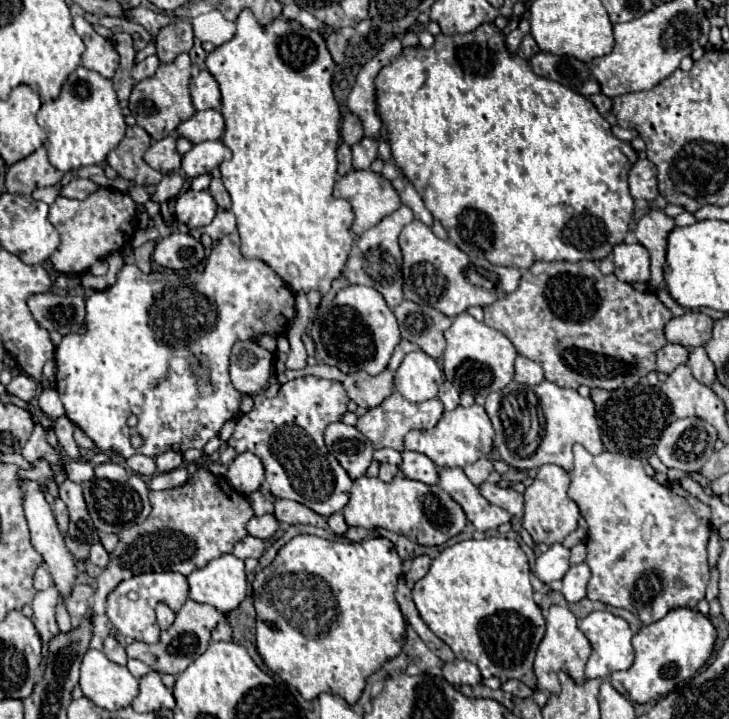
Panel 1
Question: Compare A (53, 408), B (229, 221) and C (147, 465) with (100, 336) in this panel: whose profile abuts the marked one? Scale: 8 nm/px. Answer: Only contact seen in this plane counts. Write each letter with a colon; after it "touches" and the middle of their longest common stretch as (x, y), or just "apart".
A: touches (60, 398)
B: touches (226, 235)
C: touches (140, 453)

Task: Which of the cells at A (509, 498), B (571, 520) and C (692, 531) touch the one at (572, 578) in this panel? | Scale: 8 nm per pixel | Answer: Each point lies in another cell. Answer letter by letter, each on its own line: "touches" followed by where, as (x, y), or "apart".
A: apart
B: apart
C: touches (589, 578)

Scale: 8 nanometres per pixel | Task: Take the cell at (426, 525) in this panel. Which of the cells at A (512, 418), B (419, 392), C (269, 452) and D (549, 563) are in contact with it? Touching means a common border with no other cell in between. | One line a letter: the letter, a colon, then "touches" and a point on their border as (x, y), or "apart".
A: apart
B: apart
C: touches (349, 496)
D: apart

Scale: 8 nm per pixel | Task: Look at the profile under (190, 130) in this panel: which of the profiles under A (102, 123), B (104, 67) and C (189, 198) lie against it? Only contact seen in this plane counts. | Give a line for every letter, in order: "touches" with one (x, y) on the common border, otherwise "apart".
A: apart
B: apart
C: apart

